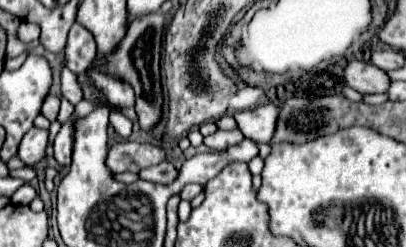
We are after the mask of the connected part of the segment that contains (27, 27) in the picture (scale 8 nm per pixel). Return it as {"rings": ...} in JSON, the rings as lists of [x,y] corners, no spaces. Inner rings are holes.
{"rings":[[[21,22],[19,25],[19,38],[23,42],[33,42],[33,40],[39,40],[39,24],[30,22]]]}

